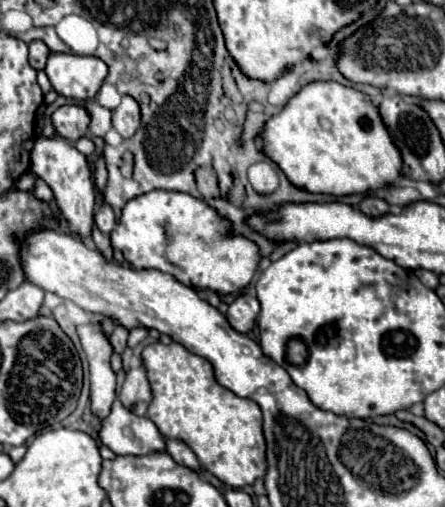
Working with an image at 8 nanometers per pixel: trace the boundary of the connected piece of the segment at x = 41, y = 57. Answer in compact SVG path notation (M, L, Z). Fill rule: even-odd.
M43 41L29 43L29 63L31 63L33 69L37 69L37 71L45 69L45 63L47 63L49 55L51 55L51 51Z

